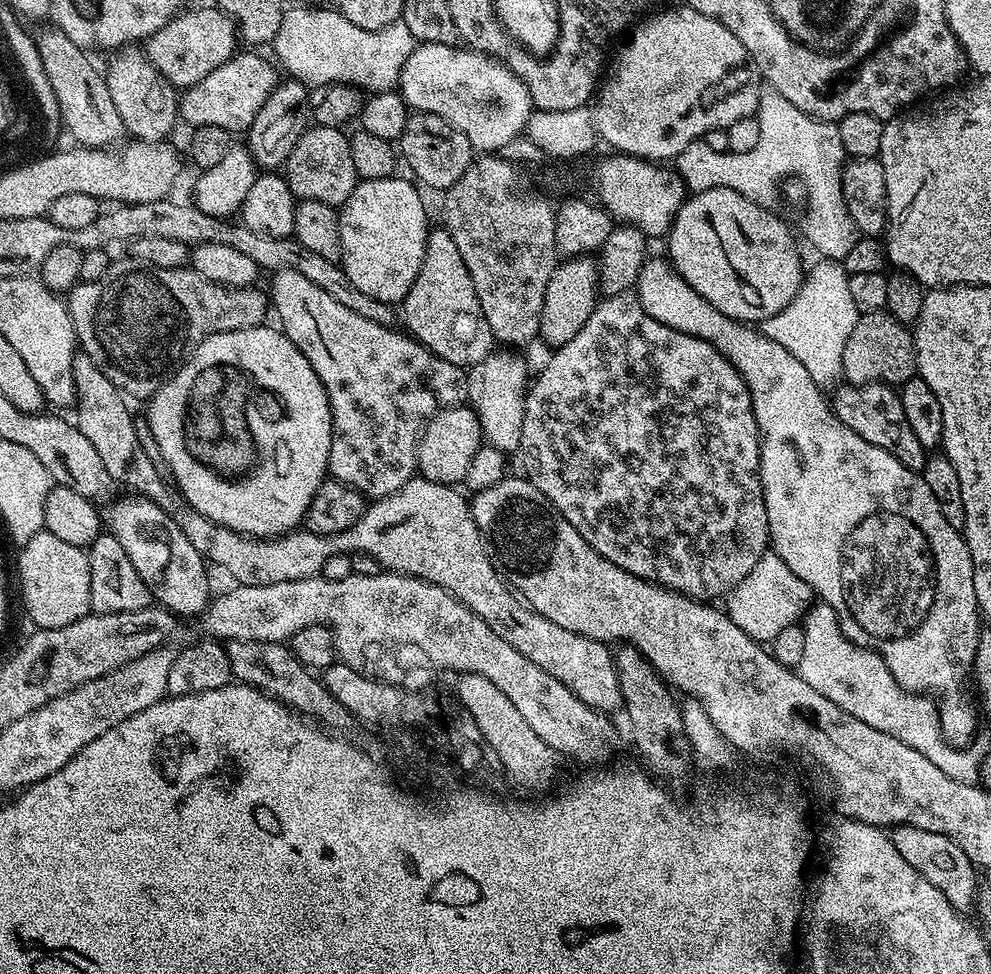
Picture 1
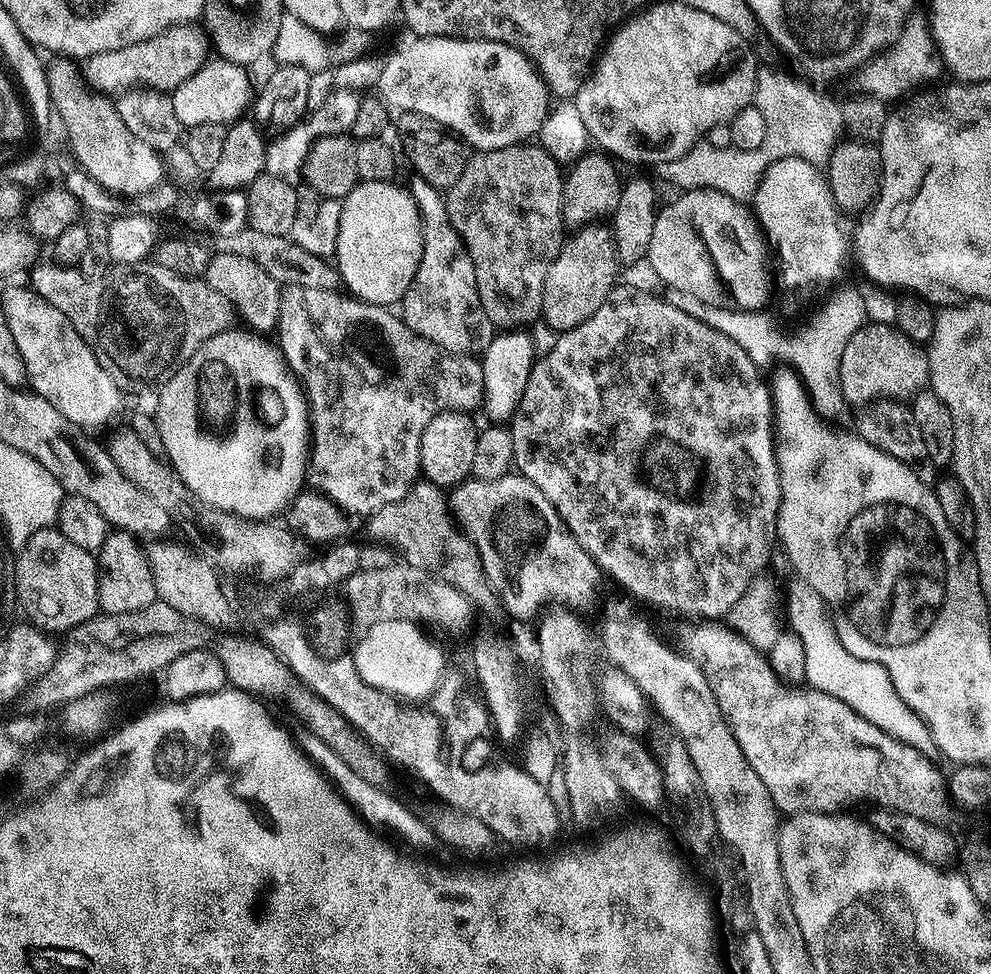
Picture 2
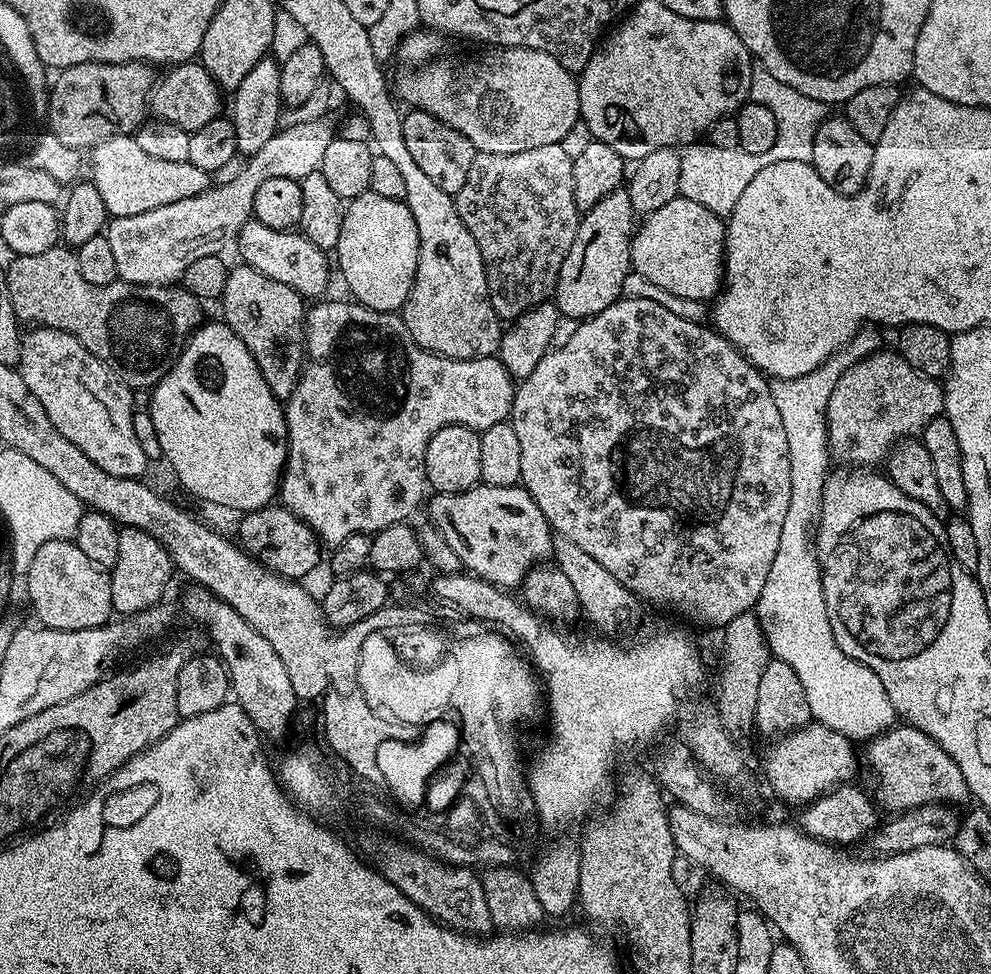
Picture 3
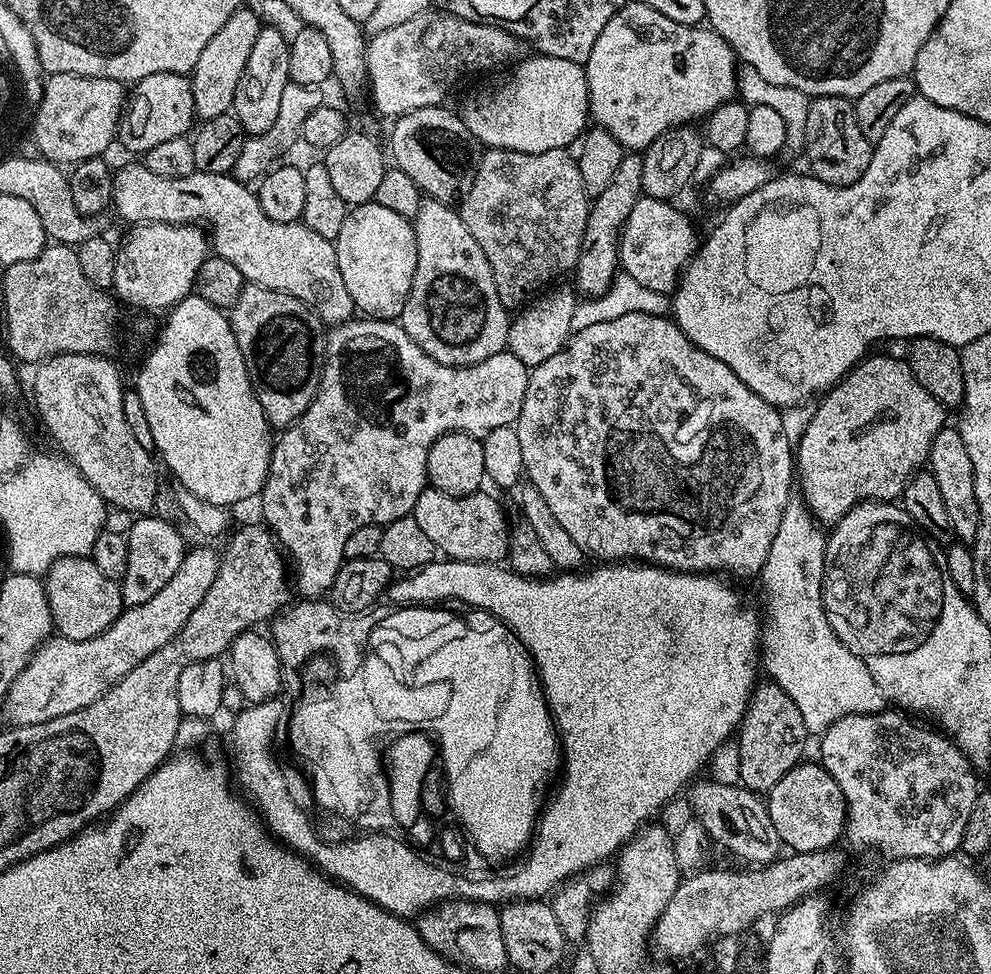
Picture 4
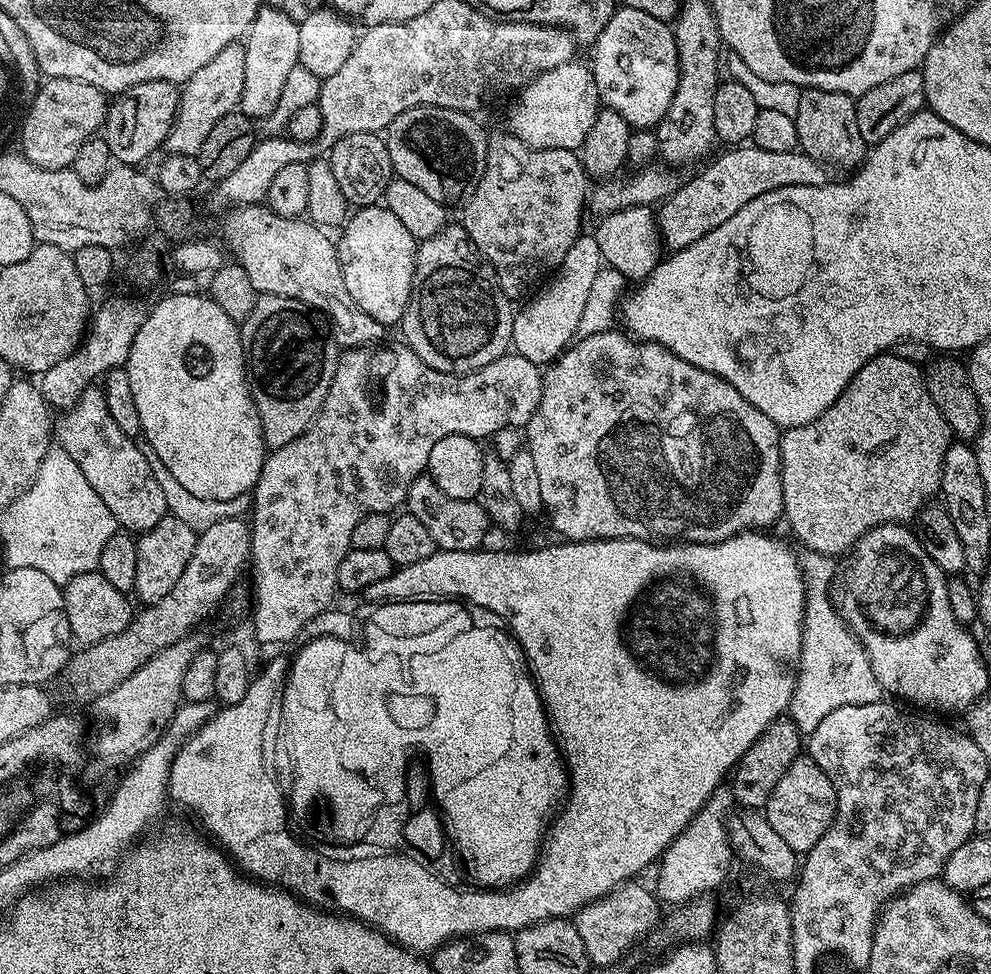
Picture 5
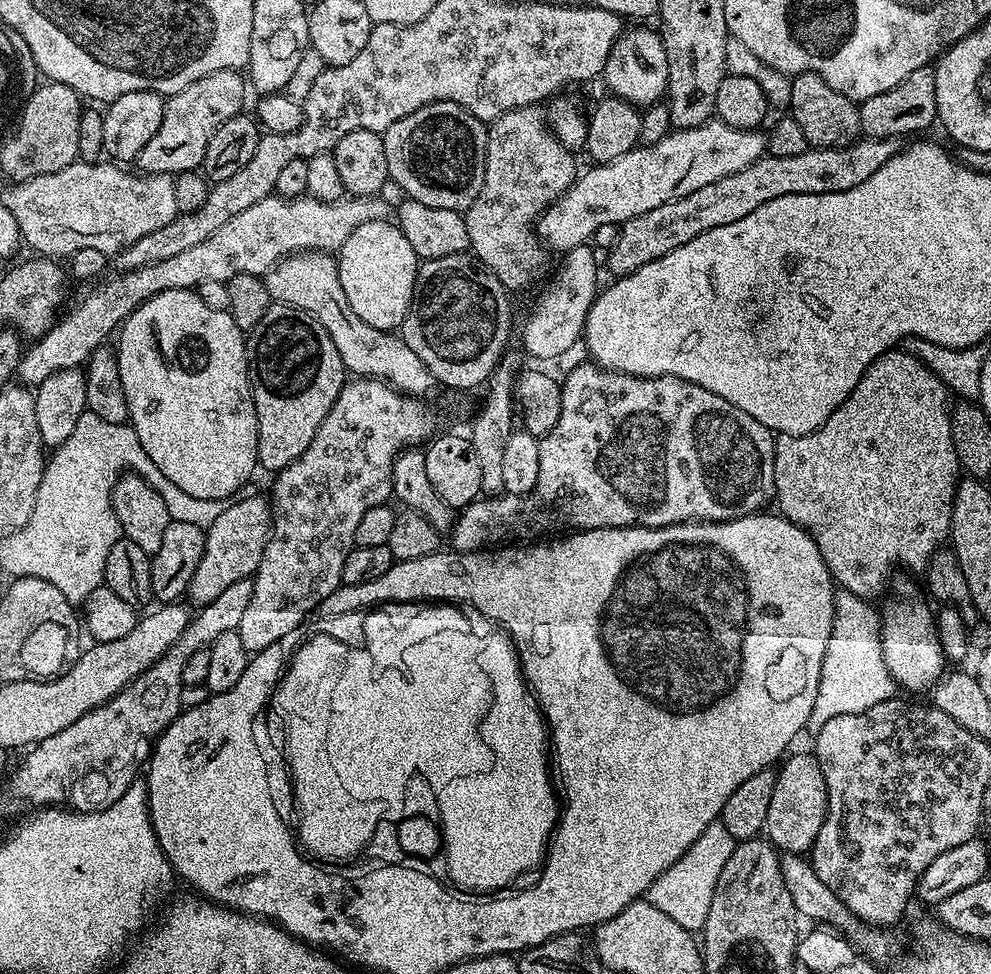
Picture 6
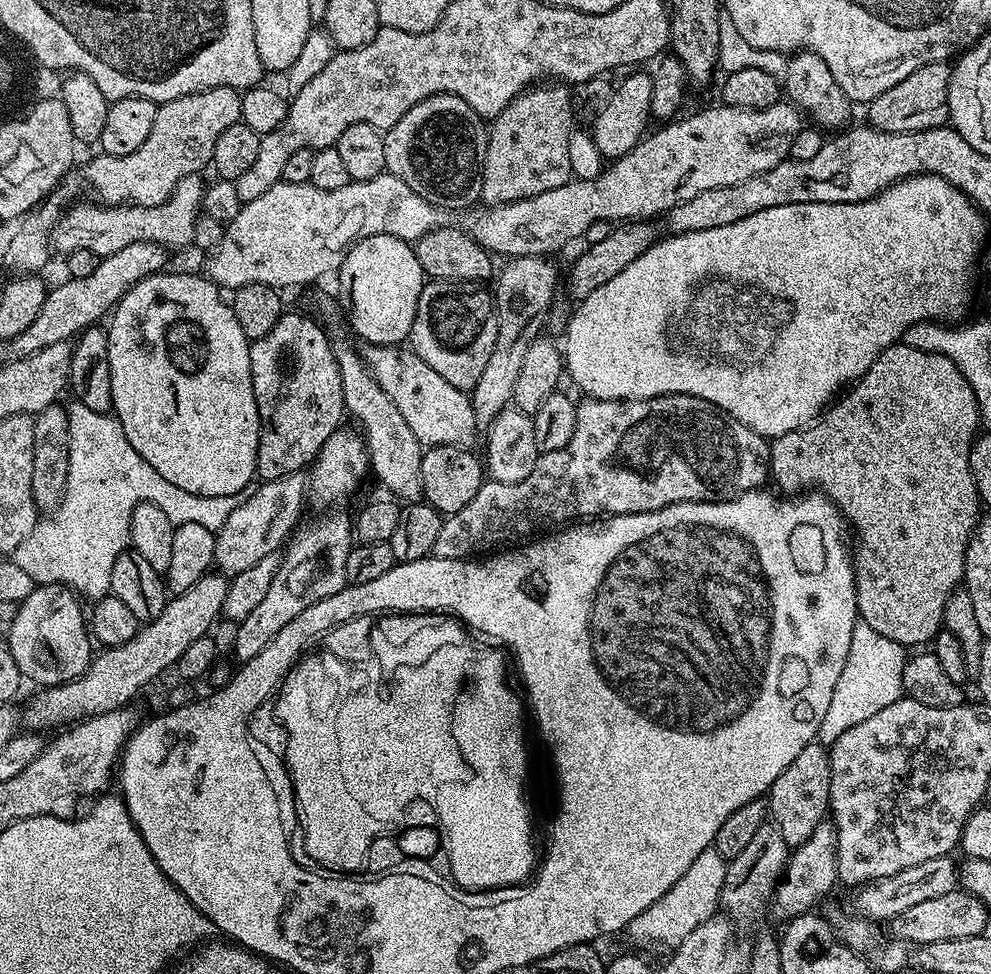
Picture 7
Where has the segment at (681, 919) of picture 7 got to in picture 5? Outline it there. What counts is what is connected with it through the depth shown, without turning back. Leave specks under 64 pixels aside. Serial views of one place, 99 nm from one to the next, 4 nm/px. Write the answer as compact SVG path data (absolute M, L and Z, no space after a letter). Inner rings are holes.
M725 782L715 787L702 810L683 828L678 838L661 856L657 889L655 888L661 901L679 906L713 893L712 890L725 880L730 862L734 860L732 844L729 842L728 819L735 808L731 783Z

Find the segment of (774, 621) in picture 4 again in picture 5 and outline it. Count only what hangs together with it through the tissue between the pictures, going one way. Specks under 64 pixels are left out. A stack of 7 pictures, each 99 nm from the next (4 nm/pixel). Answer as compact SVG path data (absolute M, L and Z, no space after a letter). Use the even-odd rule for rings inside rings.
M801 551L798 556L800 573L806 581L806 599L804 601L804 637L800 648L796 689L792 695L790 719L796 724L796 729L802 734L812 732L818 727L818 722L830 710L838 710L838 706L862 706L874 704L881 699L882 689L878 678L874 678L874 670L870 666L870 658L862 647L856 635L845 624L844 619L836 611L830 595L830 582L838 575L838 564L831 556L823 556L817 552Z

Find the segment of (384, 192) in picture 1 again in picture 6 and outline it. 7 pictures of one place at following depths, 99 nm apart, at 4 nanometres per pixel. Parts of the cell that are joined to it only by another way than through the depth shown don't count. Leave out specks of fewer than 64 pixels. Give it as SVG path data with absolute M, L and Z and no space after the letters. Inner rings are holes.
M388 218L362 222L362 226L358 226L358 230L354 230L354 234L350 234L350 238L346 238L344 245L338 249L338 274L342 290L346 290L346 302L350 302L350 310L354 310L366 326L374 326L378 330L391 332L403 325L416 289L417 267L414 246L406 242L406 234L402 234L400 225Z

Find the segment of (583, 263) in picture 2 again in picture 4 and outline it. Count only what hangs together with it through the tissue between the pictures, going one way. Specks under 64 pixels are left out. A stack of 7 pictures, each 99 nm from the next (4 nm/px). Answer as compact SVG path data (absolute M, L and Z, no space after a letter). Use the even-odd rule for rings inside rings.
M624 155L622 163L618 165L618 174L614 174L610 186L606 186L606 190L602 190L602 194L598 194L591 201L586 230L580 247L580 256L576 260L574 269L575 291L585 297L602 295L618 273L620 268L620 233L624 231L626 218L630 218L630 210L634 210L634 206L644 195L643 162L643 155Z

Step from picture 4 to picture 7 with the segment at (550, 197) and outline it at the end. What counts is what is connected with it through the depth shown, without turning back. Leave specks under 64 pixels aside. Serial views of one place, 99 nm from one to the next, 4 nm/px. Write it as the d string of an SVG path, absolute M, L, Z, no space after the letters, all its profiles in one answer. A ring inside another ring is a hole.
M563 82L537 83L527 88L521 96L514 97L510 106L506 106L506 110L502 110L502 114L498 114L491 121L480 191L480 200L485 205L509 204L522 198L546 194L546 190L554 190L573 179L570 170L570 134L574 128L572 96L568 92L571 92L569 85Z

